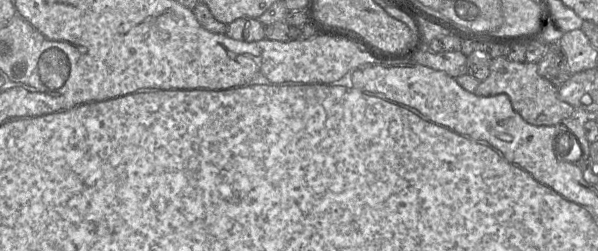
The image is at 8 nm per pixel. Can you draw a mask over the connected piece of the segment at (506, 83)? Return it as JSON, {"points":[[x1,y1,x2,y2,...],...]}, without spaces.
{"points":[[506,56,491,60,489,76,480,82,474,93,478,96,507,94,514,110,534,125,557,125,576,113,572,105,559,98,558,87,539,74,538,63,518,63]]}

